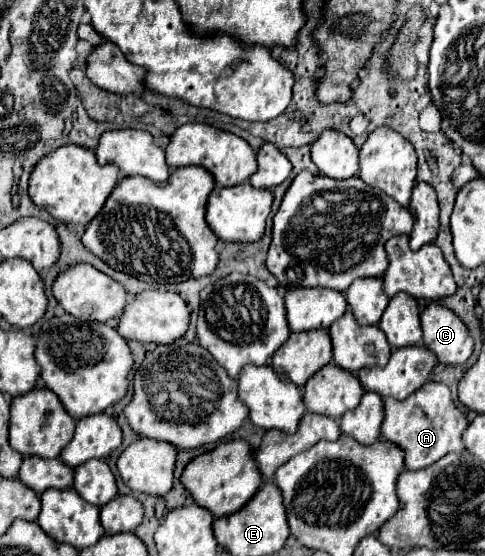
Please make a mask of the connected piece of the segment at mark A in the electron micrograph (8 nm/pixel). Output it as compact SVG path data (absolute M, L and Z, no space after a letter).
M426 382L408 400L384 400L384 422L380 426L382 438L398 444L406 454L406 470L422 470L450 452L462 452L462 432L468 420L460 408L454 406L450 390L442 382Z

